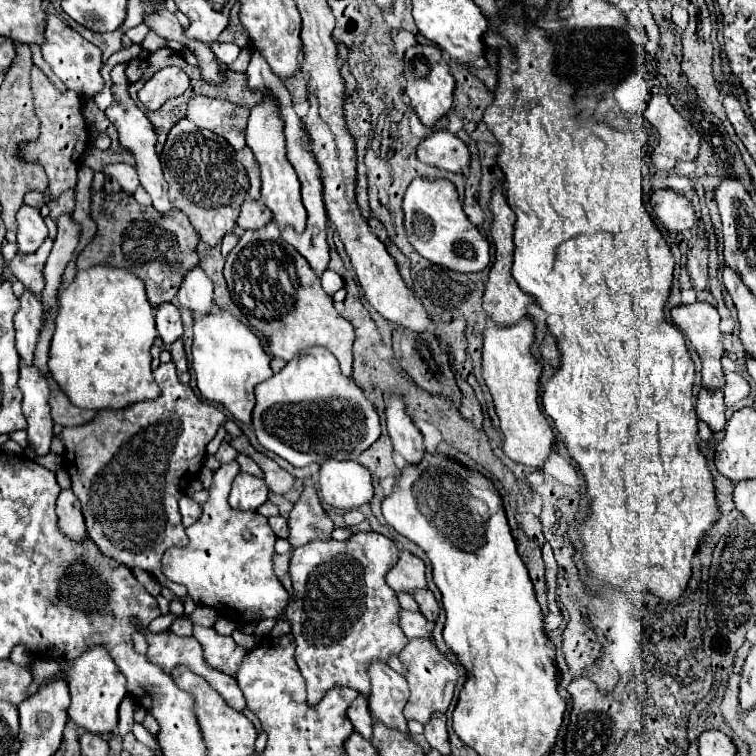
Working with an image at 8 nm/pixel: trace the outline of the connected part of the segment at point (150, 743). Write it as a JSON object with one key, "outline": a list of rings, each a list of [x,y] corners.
{"outline":[[[135,725],[135,727],[133,727],[133,733],[135,733],[137,741],[145,743],[151,751],[161,751],[161,749],[159,749],[159,743],[155,743],[155,741],[153,741],[153,735],[151,735],[143,725]]]}

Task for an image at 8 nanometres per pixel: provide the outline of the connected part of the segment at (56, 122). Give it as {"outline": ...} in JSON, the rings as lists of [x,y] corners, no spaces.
{"outline":[[[37,67],[31,69],[31,91],[35,97],[35,113],[41,121],[41,135],[37,141],[27,143],[23,147],[23,157],[25,161],[39,161],[45,167],[45,173],[51,183],[51,199],[55,199],[63,191],[77,185],[79,161],[83,151],[87,149],[89,131],[81,115],[81,97],[73,91],[59,93]]]}

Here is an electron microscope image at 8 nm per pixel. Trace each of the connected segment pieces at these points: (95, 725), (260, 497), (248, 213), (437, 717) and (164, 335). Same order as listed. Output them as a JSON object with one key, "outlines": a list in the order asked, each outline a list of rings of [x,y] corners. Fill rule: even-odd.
{"outlines":[[[[93,647],[93,649],[85,651],[85,655],[77,657],[71,663],[71,669],[65,679],[67,679],[69,691],[71,691],[69,717],[89,733],[111,735],[117,727],[119,703],[127,695],[127,689],[125,689],[125,677],[117,669],[117,665],[109,657],[109,653],[101,647]]],[[[239,473],[231,485],[229,505],[241,511],[257,511],[267,501],[269,487],[263,479],[257,479],[249,473]]],[[[247,199],[247,201],[241,205],[241,213],[239,213],[237,223],[239,223],[243,229],[261,229],[261,227],[265,227],[271,219],[273,219],[273,213],[271,213],[261,201]]],[[[433,713],[431,721],[425,725],[425,737],[433,749],[439,753],[451,753],[449,739],[447,739],[447,729],[445,729],[445,713]]],[[[165,303],[155,309],[155,325],[157,325],[159,337],[165,341],[165,345],[171,345],[173,341],[177,341],[183,335],[181,315],[173,303]]]]}

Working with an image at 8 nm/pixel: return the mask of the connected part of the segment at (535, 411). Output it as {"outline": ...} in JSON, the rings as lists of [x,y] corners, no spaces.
{"outline":[[[521,319],[521,323],[505,329],[499,329],[495,325],[487,327],[483,339],[483,379],[493,395],[495,409],[501,421],[501,431],[505,431],[503,453],[521,465],[543,469],[557,441],[553,429],[547,423],[547,417],[539,409],[537,387],[543,367],[531,353],[533,343],[535,333],[529,319]]]}

